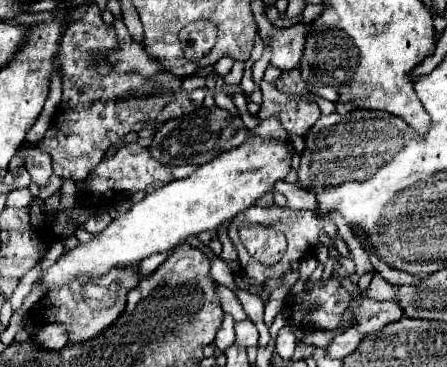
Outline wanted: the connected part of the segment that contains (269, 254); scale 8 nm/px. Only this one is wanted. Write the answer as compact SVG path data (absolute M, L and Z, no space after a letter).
M242 223L240 237L244 247L254 253L254 257L264 265L274 265L286 251L284 235L262 223Z

